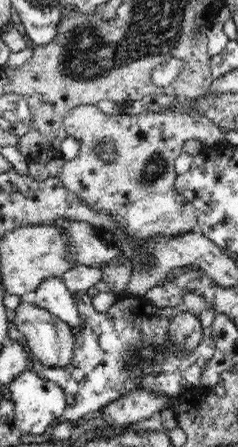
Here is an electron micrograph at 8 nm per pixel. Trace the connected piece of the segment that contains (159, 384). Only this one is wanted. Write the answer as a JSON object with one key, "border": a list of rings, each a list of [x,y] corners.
{"border":[[[86,293],[77,295],[75,302],[78,314],[84,320],[84,327],[76,335],[71,365],[44,366],[31,354],[34,364],[32,371],[42,379],[57,383],[64,390],[66,407],[59,423],[87,418],[89,413],[101,411],[108,402],[138,387],[176,398],[185,390],[200,385],[202,369],[216,351],[212,326],[204,327],[204,339],[201,339],[192,353],[181,357],[172,340],[166,336],[172,309],[168,308],[170,315],[166,315],[164,308],[155,306],[145,296],[126,297],[104,313],[96,311]]]}

